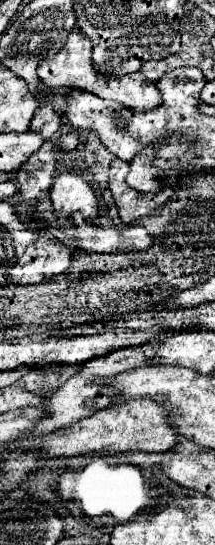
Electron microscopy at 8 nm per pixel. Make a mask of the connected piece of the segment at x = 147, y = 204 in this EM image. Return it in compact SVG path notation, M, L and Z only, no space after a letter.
M119 159L111 163L109 171L109 188L115 197L115 207L119 211L123 228L129 227L138 218L148 216L152 210L165 206L174 191L170 187L164 187L157 194L133 191L125 183L127 171L129 171L127 163Z

